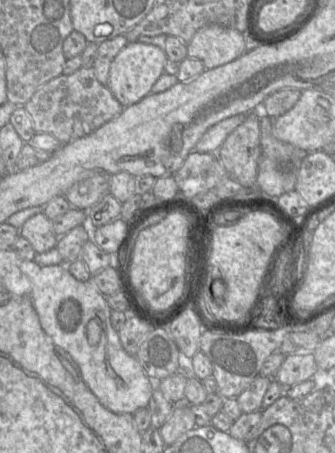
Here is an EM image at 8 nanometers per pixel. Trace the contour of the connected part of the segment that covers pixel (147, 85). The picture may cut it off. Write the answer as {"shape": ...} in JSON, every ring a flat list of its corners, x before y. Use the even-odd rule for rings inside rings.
{"shape":[[139,41,128,42,111,62,107,87,124,108,133,105,151,93,153,85,164,73,164,66,167,58,163,48]]}

